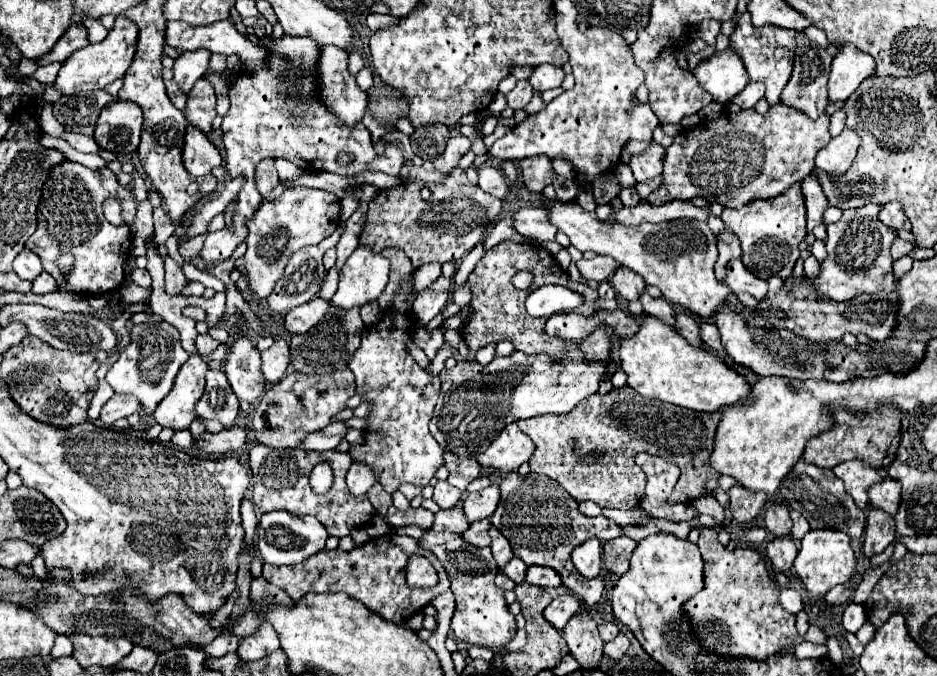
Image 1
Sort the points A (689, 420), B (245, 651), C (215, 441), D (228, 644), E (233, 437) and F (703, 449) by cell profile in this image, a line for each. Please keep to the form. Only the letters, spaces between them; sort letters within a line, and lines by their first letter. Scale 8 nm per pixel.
A F
B
C E
D

